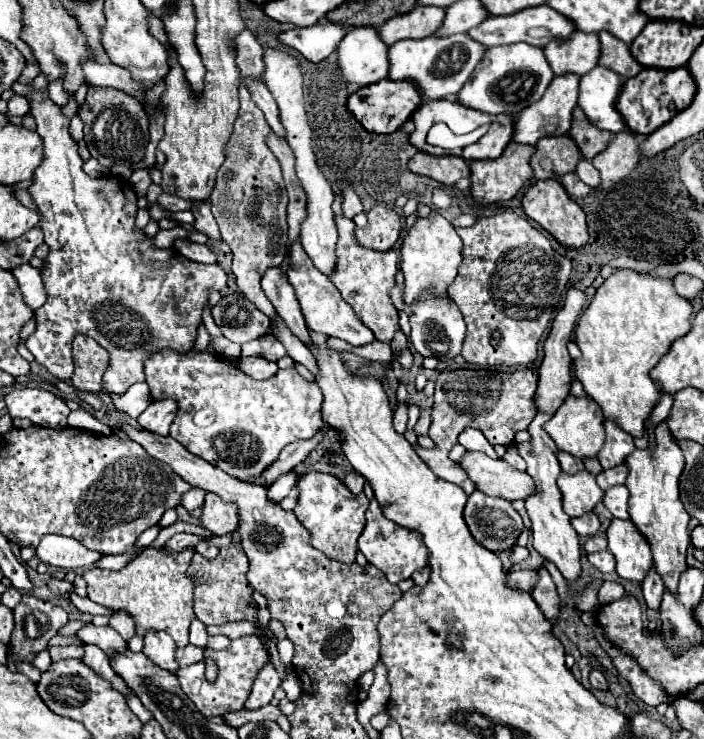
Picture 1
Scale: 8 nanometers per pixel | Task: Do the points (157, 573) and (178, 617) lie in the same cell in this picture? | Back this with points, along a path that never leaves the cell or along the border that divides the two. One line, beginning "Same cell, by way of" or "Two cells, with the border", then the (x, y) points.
Same cell, by way of (160, 596)

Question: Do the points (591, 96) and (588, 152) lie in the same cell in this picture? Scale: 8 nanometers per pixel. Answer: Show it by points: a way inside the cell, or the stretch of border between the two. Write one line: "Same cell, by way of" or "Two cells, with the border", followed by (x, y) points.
Two cells, with the border (577, 107), (582, 109), (586, 118), (595, 127), (600, 128), (600, 130), (607, 130), (613, 133), (613, 135)

